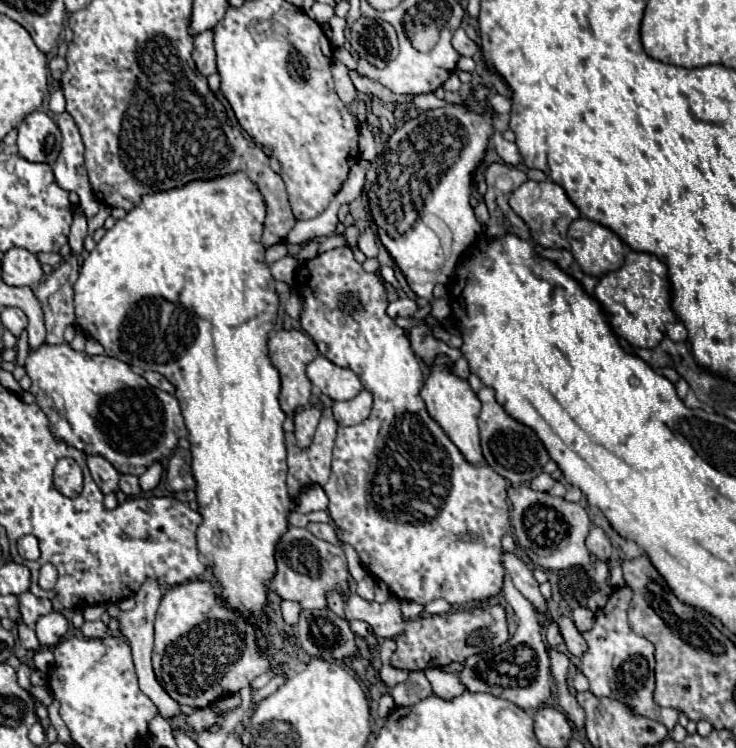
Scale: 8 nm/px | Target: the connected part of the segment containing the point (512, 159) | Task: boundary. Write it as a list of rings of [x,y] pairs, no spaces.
[[[494,131],[494,135],[492,135],[492,145],[494,145],[496,153],[502,157],[504,163],[508,163],[508,165],[520,165],[522,163],[516,145],[510,143],[510,141],[506,141],[498,131]]]

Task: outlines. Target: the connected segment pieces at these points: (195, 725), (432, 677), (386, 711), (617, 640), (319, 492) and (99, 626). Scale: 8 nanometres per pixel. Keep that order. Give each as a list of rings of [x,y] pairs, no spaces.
[[[200,709],[200,711],[192,713],[192,715],[188,715],[188,725],[192,729],[208,729],[210,725],[214,725],[218,721],[220,719],[218,719],[218,715],[212,709]]]
[[[432,667],[424,673],[432,685],[432,691],[442,699],[454,699],[466,691],[466,685],[460,681],[460,675],[454,671],[444,671],[440,667]]]
[[[389,694],[383,695],[378,703],[378,716],[381,718],[387,717],[395,707],[393,698]]]
[[[624,585],[622,589],[614,589],[604,609],[596,613],[596,623],[590,631],[584,633],[584,639],[588,643],[586,655],[582,661],[582,673],[590,681],[590,691],[596,697],[612,697],[620,699],[622,703],[628,703],[638,715],[644,715],[648,719],[654,719],[662,725],[666,725],[668,731],[674,729],[678,723],[678,711],[676,709],[662,709],[652,701],[654,693],[654,645],[636,635],[628,623],[626,623],[626,611],[632,601],[632,589]]]
[[[319,485],[306,487],[298,497],[296,497],[297,511],[308,514],[314,511],[327,510],[329,499]]]
[[[84,621],[84,625],[80,627],[80,631],[84,633],[84,637],[90,639],[102,639],[108,633],[108,627],[102,621]]]

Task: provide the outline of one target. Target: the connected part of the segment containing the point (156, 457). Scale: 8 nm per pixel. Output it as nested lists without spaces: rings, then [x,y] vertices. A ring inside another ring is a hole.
[[[42,343],[36,351],[28,351],[26,375],[32,379],[30,393],[46,413],[54,439],[86,455],[104,457],[122,475],[140,477],[152,463],[164,463],[178,445],[178,439],[186,435],[178,399],[152,387],[114,357],[80,353],[68,343]]]

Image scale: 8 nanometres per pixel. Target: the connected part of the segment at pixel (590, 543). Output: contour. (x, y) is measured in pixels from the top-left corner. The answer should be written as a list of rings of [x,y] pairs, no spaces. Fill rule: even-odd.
[[[592,525],[590,529],[590,535],[586,539],[586,547],[592,555],[600,557],[600,559],[610,559],[610,553],[612,553],[612,545],[610,545],[610,539],[608,535],[604,533],[602,527],[596,527]]]

